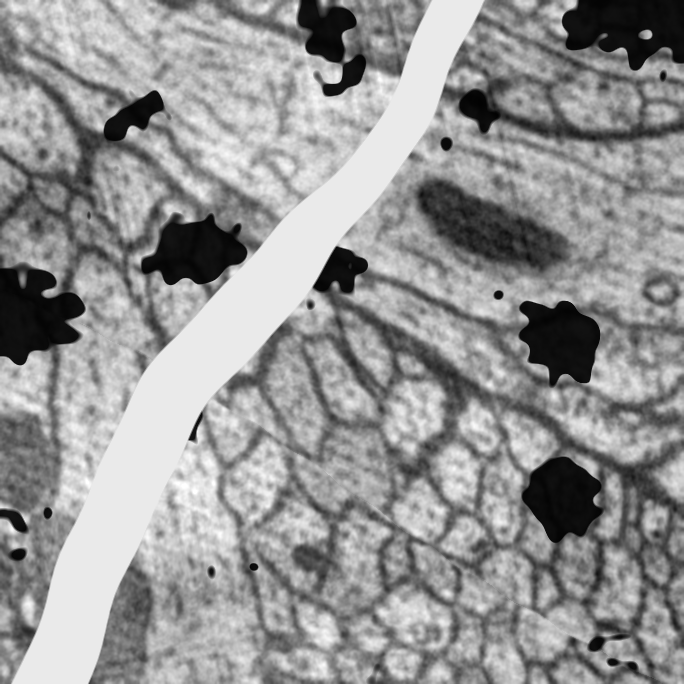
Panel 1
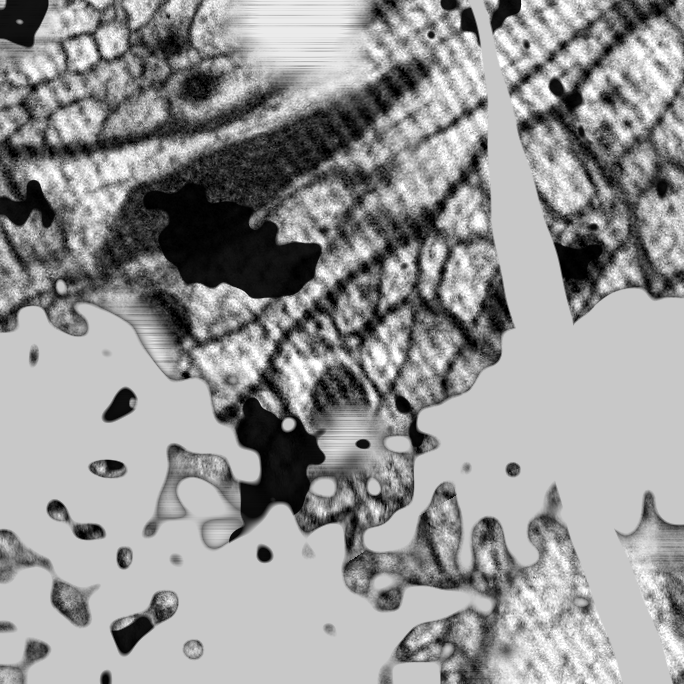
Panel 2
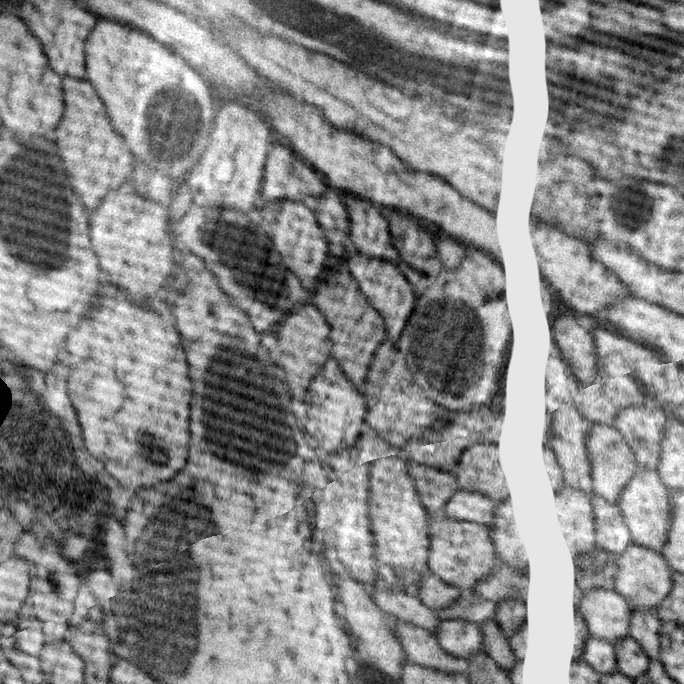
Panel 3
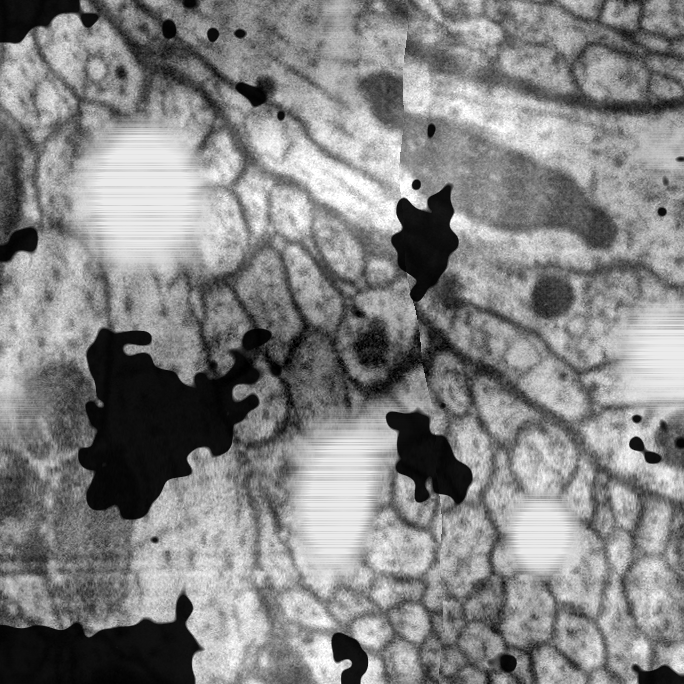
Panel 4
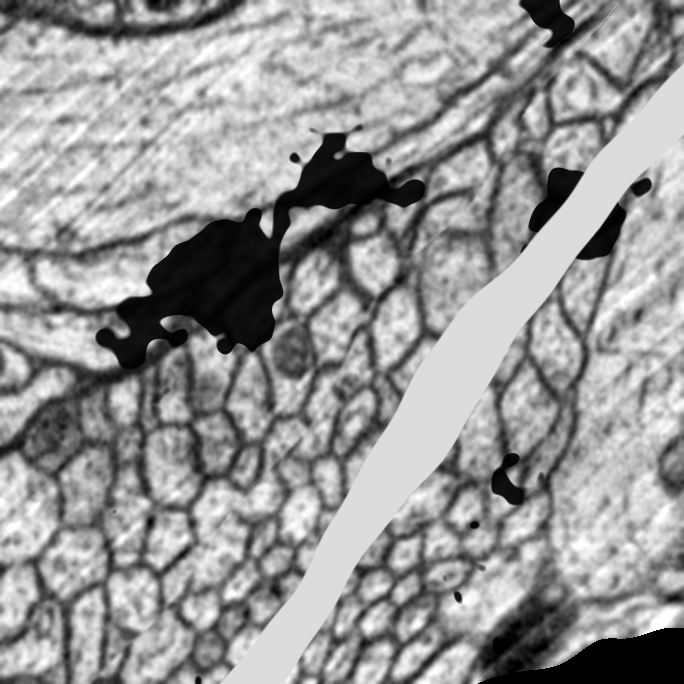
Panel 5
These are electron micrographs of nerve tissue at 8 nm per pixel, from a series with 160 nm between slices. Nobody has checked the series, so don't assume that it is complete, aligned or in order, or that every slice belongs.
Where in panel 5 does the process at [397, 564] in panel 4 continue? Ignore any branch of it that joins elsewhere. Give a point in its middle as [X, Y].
[426, 495]

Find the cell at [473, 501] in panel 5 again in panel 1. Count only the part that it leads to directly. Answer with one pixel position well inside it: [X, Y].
[361, 632]

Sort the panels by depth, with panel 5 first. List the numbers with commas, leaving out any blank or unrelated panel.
5, 1, 4, 2, 3

